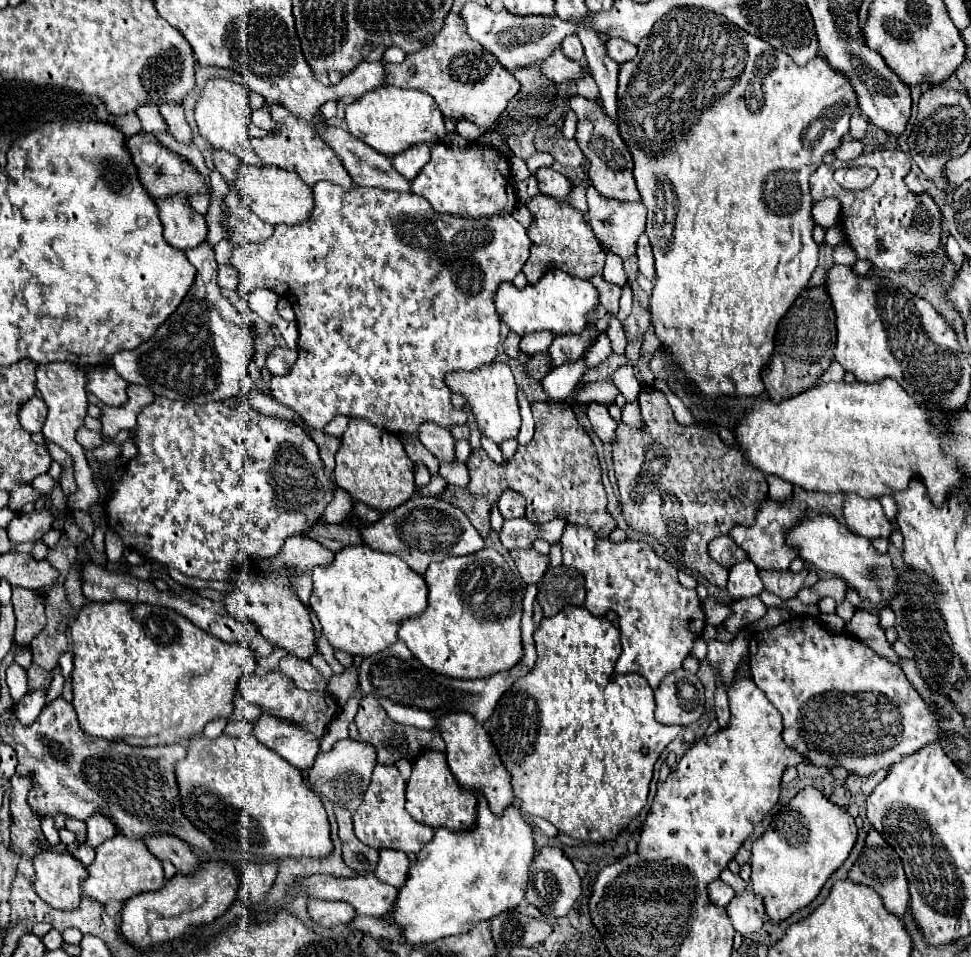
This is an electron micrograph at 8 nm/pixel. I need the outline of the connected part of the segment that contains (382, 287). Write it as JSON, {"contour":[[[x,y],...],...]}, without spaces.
{"contour":[[[319,182],[313,186],[315,206],[323,206],[323,218],[311,218],[309,226],[277,226],[275,234],[263,244],[245,244],[233,250],[233,266],[239,270],[239,296],[247,298],[255,288],[269,288],[277,292],[281,298],[291,302],[293,312],[297,316],[299,328],[299,358],[295,368],[287,376],[273,376],[271,394],[293,408],[311,430],[323,430],[335,416],[343,414],[349,418],[365,418],[377,428],[385,428],[389,432],[403,432],[397,436],[417,436],[417,426],[421,422],[435,422],[439,426],[465,424],[467,416],[463,410],[455,410],[451,406],[451,392],[445,386],[445,372],[451,370],[475,370],[483,364],[495,360],[499,346],[499,314],[495,312],[495,288],[501,282],[513,282],[513,278],[521,272],[523,264],[529,258],[529,240],[525,228],[513,218],[511,212],[499,212],[489,218],[459,218],[451,216],[451,222],[443,220],[439,212],[433,212],[431,204],[415,194],[377,190],[377,188],[361,188],[353,186],[351,190],[343,190],[331,182]]]}

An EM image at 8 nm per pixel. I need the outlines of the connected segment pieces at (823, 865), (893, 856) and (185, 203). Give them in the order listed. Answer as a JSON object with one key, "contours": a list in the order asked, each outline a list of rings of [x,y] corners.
{"contours":[[[[813,786],[801,790],[775,816],[771,828],[753,842],[751,888],[763,898],[769,920],[781,922],[817,898],[827,878],[847,860],[857,828],[847,810],[829,802]]],[[[875,828],[869,830],[865,846],[863,846],[863,852],[859,854],[857,862],[849,870],[849,880],[865,884],[865,886],[871,886],[875,892],[879,892],[883,902],[885,902],[885,908],[889,912],[893,912],[895,916],[903,918],[903,914],[907,912],[907,908],[909,908],[909,884],[907,884],[905,870],[903,870],[903,866],[899,862],[897,852],[885,842],[885,838]]],[[[167,196],[167,200],[155,200],[155,204],[159,208],[159,218],[165,228],[165,240],[171,246],[175,246],[179,250],[187,250],[187,248],[195,248],[199,242],[205,240],[205,236],[207,236],[205,218],[191,208],[189,196]]]]}

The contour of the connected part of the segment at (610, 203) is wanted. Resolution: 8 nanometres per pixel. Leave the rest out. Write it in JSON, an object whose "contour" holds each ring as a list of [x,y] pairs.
{"contour":[[[587,162],[581,164],[581,170],[585,174],[585,180],[587,180],[587,204],[589,204],[589,224],[595,232],[595,236],[601,240],[601,246],[605,250],[611,250],[615,252],[617,256],[621,258],[629,258],[635,254],[635,244],[637,244],[637,238],[645,232],[645,216],[647,216],[647,210],[641,202],[637,204],[629,204],[629,202],[617,202],[617,200],[609,200],[605,196],[601,196],[595,186],[591,184],[589,176],[587,176]]]}

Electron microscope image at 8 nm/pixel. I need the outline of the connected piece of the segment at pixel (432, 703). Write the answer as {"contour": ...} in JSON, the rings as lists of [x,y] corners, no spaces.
{"contour":[[[527,586],[525,590],[525,598],[523,598],[523,620],[521,620],[521,638],[523,638],[523,646],[525,646],[525,656],[521,658],[521,662],[507,670],[507,672],[499,672],[495,676],[483,678],[483,680],[451,680],[447,676],[439,676],[435,672],[431,672],[429,668],[425,668],[423,664],[419,664],[419,660],[409,652],[409,648],[399,642],[393,644],[391,648],[383,650],[381,654],[375,654],[367,660],[363,660],[361,668],[359,668],[359,680],[361,680],[361,690],[365,694],[373,694],[381,706],[385,708],[385,712],[389,714],[391,720],[399,722],[399,724],[409,724],[415,728],[423,728],[423,730],[433,730],[437,728],[439,718],[451,714],[451,712],[471,712],[475,716],[477,722],[485,722],[495,704],[499,702],[499,698],[503,696],[505,690],[509,690],[515,680],[523,678],[527,672],[531,672],[531,668],[537,662],[537,652],[535,652],[535,644],[533,644],[533,632],[535,632],[535,624],[531,620],[531,606],[535,602],[537,596],[537,586]]]}

